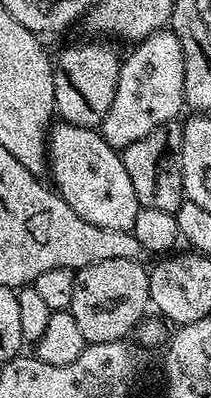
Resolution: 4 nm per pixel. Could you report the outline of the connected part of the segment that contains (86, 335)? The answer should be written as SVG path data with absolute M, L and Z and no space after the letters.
M98 261L98 265L86 265L74 277L74 297L68 310L72 312L85 344L119 343L139 328L149 314L149 268L140 261Z

